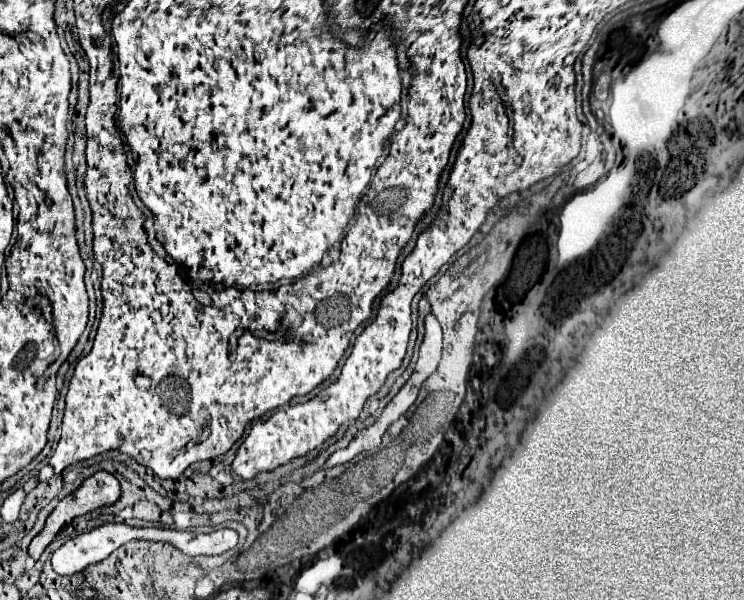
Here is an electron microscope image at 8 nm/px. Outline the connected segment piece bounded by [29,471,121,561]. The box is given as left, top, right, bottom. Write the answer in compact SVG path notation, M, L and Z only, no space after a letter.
M97 471L93 477L85 479L81 487L75 489L71 495L63 497L59 505L53 509L53 513L47 517L43 531L37 537L33 537L29 545L29 555L37 561L45 547L61 531L61 527L69 525L77 515L85 515L97 507L115 503L119 495L119 481L107 471Z

